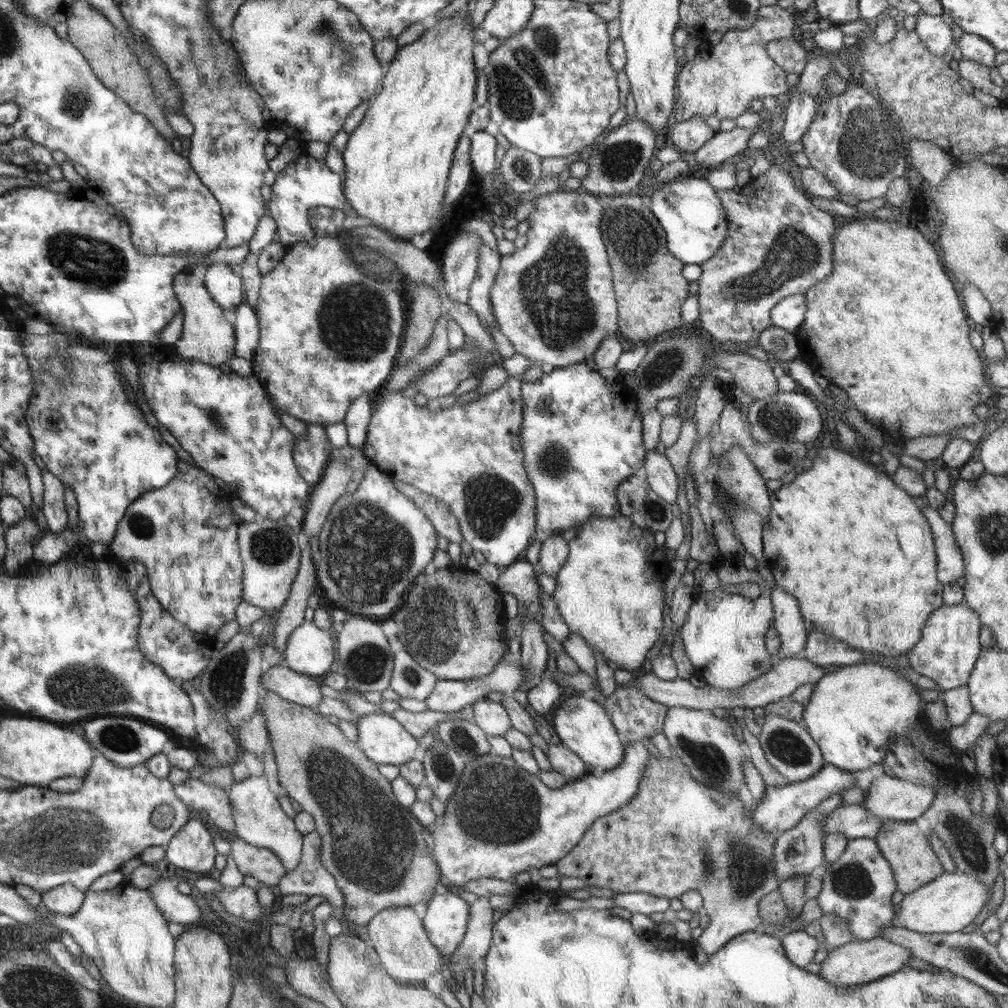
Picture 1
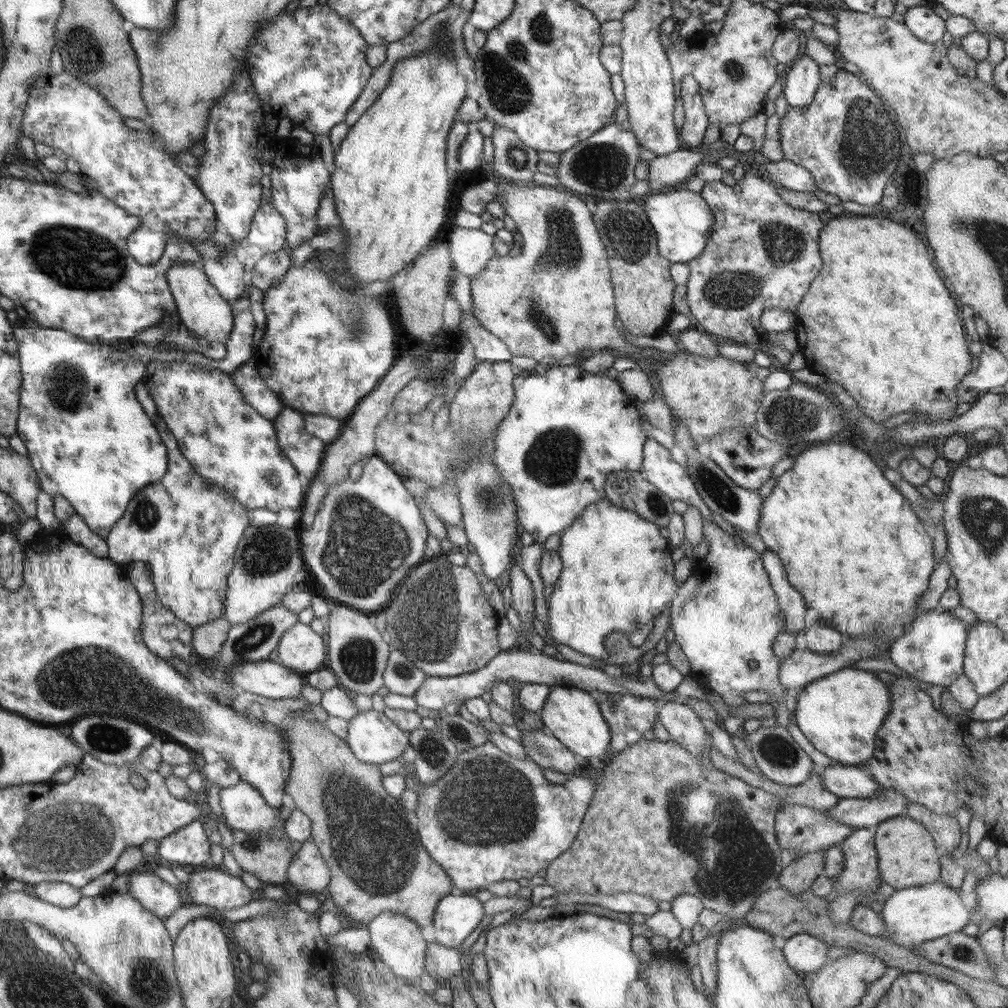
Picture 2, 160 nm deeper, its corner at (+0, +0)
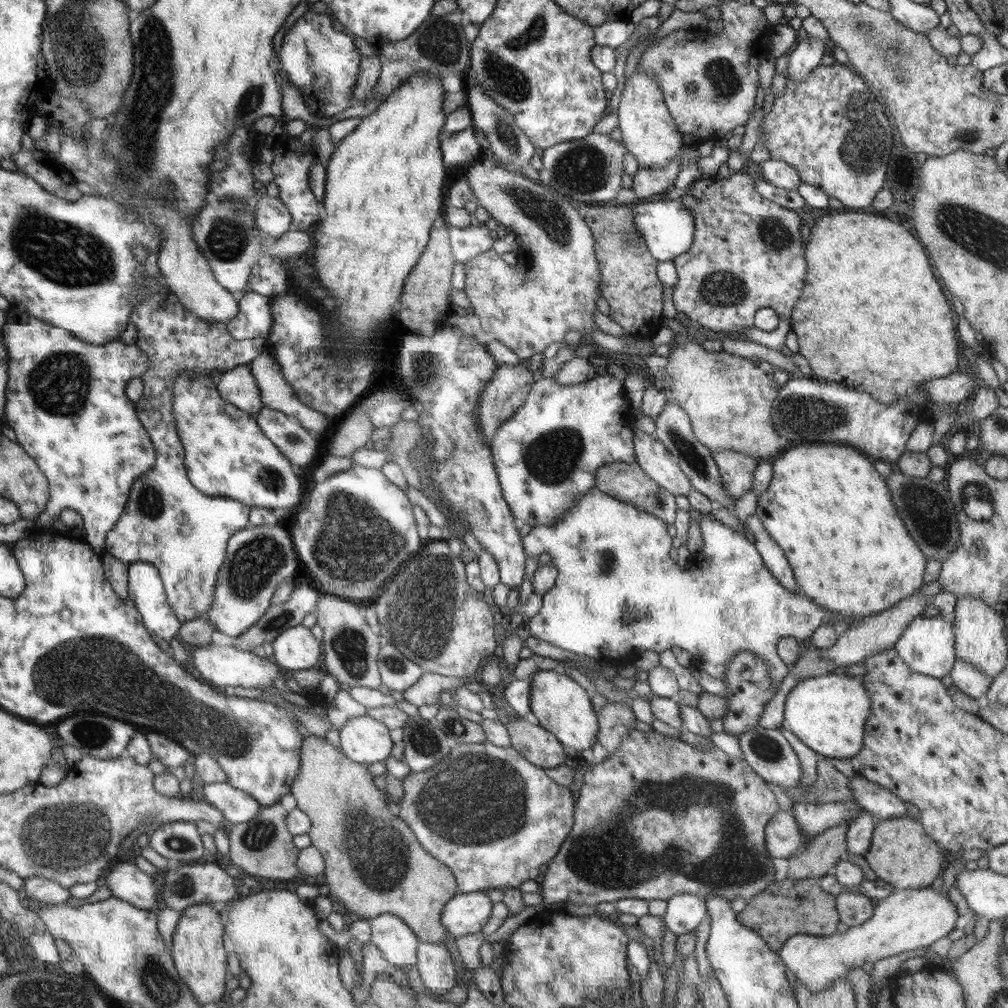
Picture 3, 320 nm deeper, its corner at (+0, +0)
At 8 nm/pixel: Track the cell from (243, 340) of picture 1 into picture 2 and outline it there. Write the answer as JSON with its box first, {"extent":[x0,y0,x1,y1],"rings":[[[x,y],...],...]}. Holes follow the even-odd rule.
{"extent":[14,295,257,540],"rings":[[[245,295],[230,304],[233,305],[234,326],[238,326],[238,329],[236,341],[228,347],[228,355],[224,360],[208,360],[196,352],[184,354],[178,349],[168,350],[162,345],[150,347],[130,340],[111,345],[89,344],[89,341],[64,329],[42,328],[25,315],[15,322],[14,336],[17,337],[18,357],[22,362],[17,435],[24,441],[27,456],[37,469],[41,490],[51,497],[57,494],[63,496],[75,513],[87,522],[90,530],[104,540],[121,520],[137,492],[149,484],[157,483],[168,470],[168,448],[158,438],[157,426],[150,422],[148,414],[136,400],[134,386],[146,375],[148,365],[155,361],[185,360],[196,367],[218,369],[231,374],[251,360],[254,356],[253,335],[257,328],[250,312],[250,300]]]}

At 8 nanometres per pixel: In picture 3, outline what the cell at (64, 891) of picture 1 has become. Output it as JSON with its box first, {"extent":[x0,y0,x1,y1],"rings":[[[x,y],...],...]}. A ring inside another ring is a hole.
{"extent":[21,877,72,905],"rings":[[[44,877],[23,879],[21,890],[27,901],[36,899],[46,905],[60,905],[68,900],[68,897],[72,897],[68,888]]]}

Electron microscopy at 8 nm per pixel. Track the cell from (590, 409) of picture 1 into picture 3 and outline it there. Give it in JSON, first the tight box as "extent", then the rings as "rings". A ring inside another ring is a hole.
{"extent":[489,372,635,527],"rings":[[[610,372],[568,386],[560,386],[553,377],[535,380],[524,404],[489,442],[504,498],[518,520],[532,527],[560,520],[578,497],[595,486],[597,468],[611,462],[635,462],[634,415],[634,408],[624,398],[623,382]]]}

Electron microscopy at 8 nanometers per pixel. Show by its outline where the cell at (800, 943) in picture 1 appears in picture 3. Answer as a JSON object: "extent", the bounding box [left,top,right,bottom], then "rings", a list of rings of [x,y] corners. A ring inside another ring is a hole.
{"extent":[777,887,960,992],"rings":[[[930,887],[897,889],[884,898],[874,910],[874,916],[858,926],[842,927],[830,936],[794,935],[777,950],[780,960],[799,982],[812,992],[822,992],[837,978],[866,962],[897,956],[908,950],[929,947],[960,925],[958,909],[948,897]]]}

